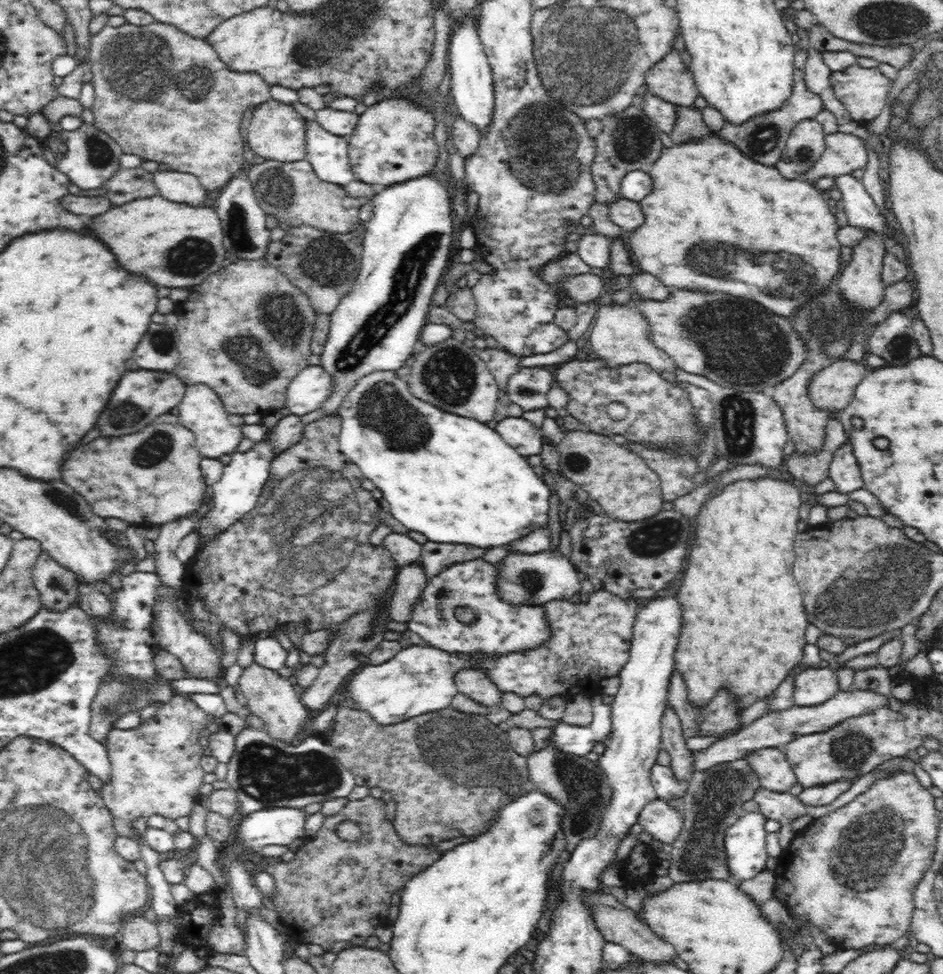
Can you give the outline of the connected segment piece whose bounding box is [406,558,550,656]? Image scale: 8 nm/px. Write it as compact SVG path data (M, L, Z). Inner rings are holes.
M479 558L472 559L468 562L453 563L452 566L442 570L440 574L434 576L428 581L426 588L420 595L419 601L416 602L412 612L412 618L407 623L407 632L417 634L419 639L436 649L445 652L484 652L489 656L502 656L506 652L522 652L533 648L536 650L540 643L548 640L547 625L541 606L510 606L502 602L495 593L495 576L497 575L497 564L486 564ZM456 606L472 606L479 613L479 619L473 625L460 623L454 617Z

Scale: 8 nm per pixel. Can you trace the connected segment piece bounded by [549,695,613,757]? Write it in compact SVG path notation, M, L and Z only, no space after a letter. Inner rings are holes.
M601 695L593 696L592 715L592 722L588 726L571 726L560 722L549 737L554 747L570 755L585 757L596 748L596 744L608 742L613 724L611 704L606 704Z

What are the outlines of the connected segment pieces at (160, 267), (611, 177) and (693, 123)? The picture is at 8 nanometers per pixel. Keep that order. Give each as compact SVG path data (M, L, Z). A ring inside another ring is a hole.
M157 195L148 199L134 200L122 206L113 206L106 212L87 218L92 220L90 224L86 224L86 230L92 230L92 234L96 234L96 238L100 238L104 246L108 246L108 250L112 250L118 264L130 274L140 274L148 278L148 282L152 284L160 284L166 288L199 285L205 278L220 270L226 258L227 248L223 243L217 212L208 206L192 207Z
M638 105L629 106L624 112L602 119L601 132L596 135L596 156L592 164L593 181L596 184L595 203L610 204L621 199L621 181L628 172L648 170L660 159L663 149L661 131Z
M678 106L678 122L674 130L670 132L673 144L678 145L684 142L693 142L694 139L706 138L712 133L702 120L700 111L691 106Z

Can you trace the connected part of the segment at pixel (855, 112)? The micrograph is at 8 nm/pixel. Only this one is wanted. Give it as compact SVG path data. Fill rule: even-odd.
M860 65L831 72L829 80L851 120L860 123L872 122L880 114L892 84L878 69Z

